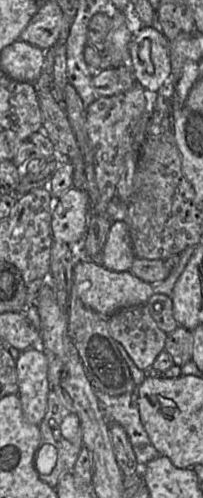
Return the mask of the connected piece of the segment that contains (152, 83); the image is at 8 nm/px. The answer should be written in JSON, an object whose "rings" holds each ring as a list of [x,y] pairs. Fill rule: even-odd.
{"rings":[[[142,26],[130,42],[129,54],[136,82],[149,93],[157,93],[171,75],[167,38],[157,26]],[[145,39],[150,40],[150,51],[142,48]]]}

